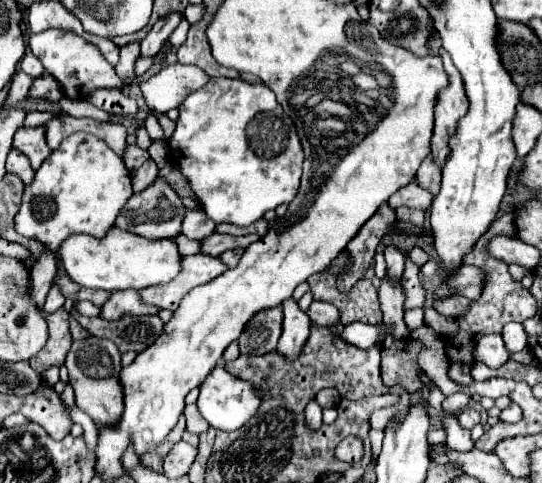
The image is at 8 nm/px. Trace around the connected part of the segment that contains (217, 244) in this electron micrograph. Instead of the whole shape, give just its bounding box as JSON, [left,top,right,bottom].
[200,234,258,258]

